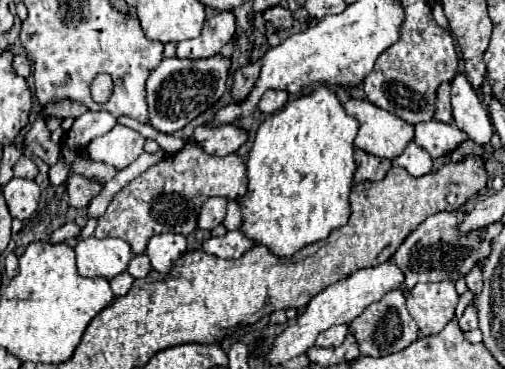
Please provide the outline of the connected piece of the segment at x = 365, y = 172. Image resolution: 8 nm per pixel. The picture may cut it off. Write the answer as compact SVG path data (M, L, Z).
M355 150L355 162L357 162L357 172L355 172L355 182L365 182L365 180L383 180L387 170L391 168L389 160L377 158L373 154L367 154L365 150Z

